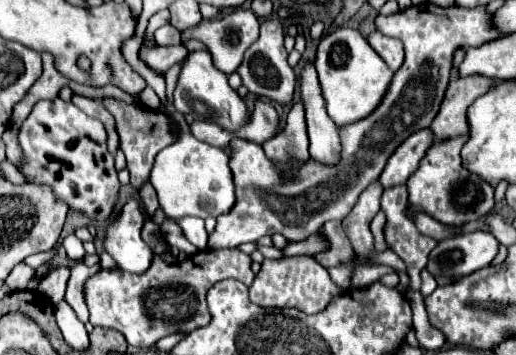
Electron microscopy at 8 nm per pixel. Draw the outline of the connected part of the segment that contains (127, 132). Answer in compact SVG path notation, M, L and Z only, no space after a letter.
M99 97L95 101L103 103L103 107L107 107L107 111L115 117L117 131L121 137L121 151L127 157L127 169L131 173L131 185L139 189L149 179L151 163L155 155L179 139L179 127L167 113L149 109L141 103L125 103L123 99L117 99L117 97Z

